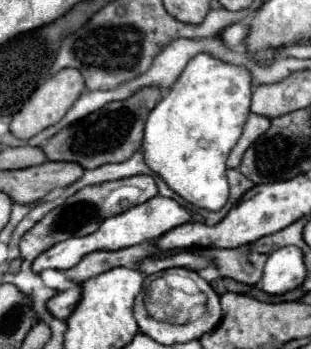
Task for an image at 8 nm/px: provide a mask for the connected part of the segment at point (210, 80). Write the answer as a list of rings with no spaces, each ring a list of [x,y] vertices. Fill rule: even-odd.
[[[203,53],[193,57],[147,117],[141,145],[147,167],[187,203],[219,211],[229,199],[225,161],[241,137],[249,105],[251,81],[245,67],[229,65]]]

